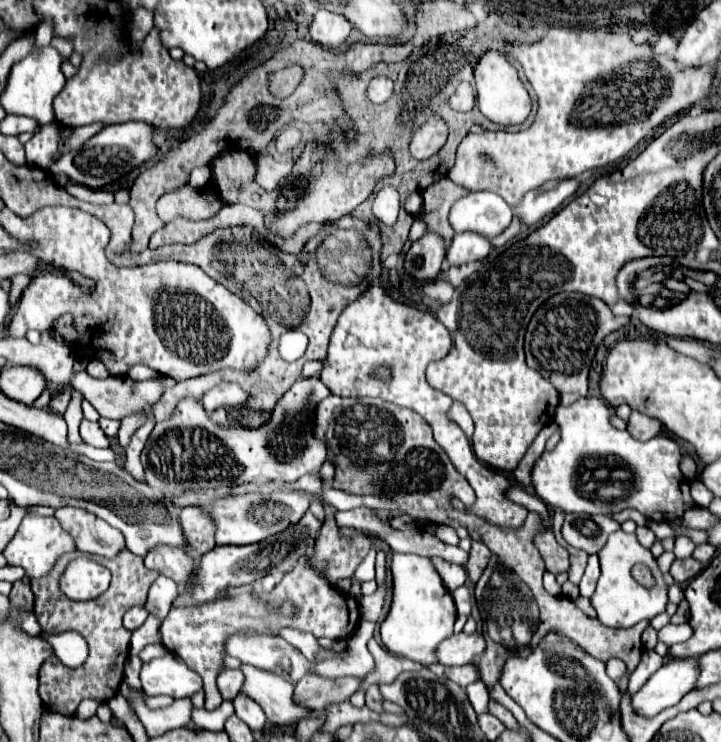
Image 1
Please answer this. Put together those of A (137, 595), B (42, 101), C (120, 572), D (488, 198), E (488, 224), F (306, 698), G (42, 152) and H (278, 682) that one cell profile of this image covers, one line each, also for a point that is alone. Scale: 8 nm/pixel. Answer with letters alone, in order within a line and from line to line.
A C
B
D E
F
G
H

